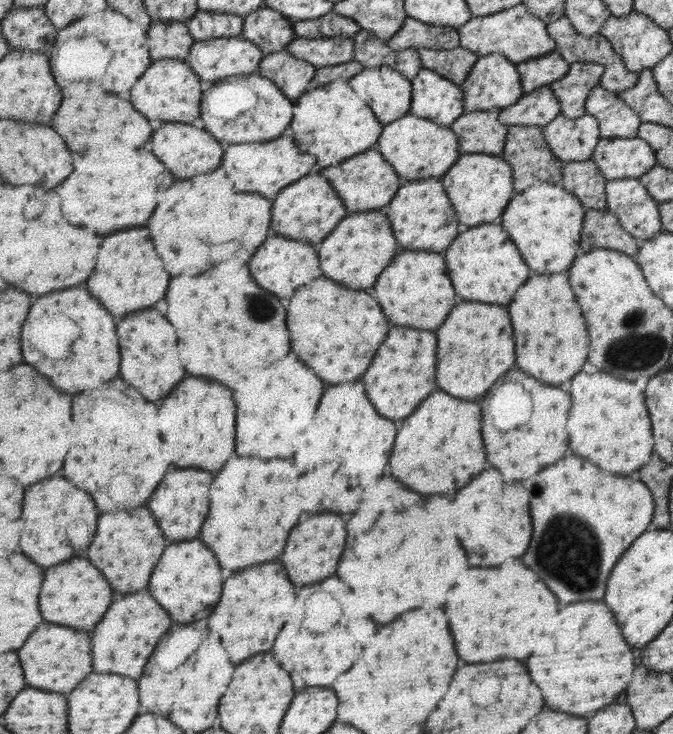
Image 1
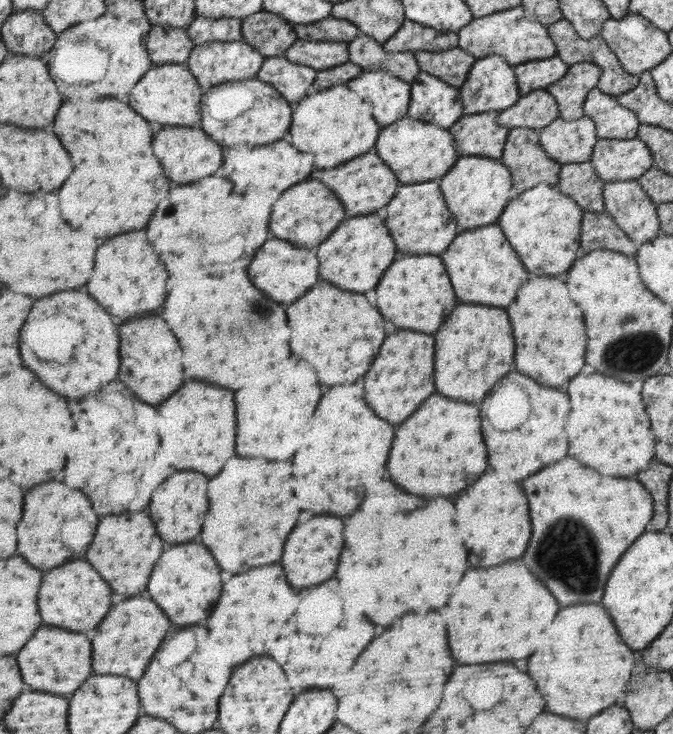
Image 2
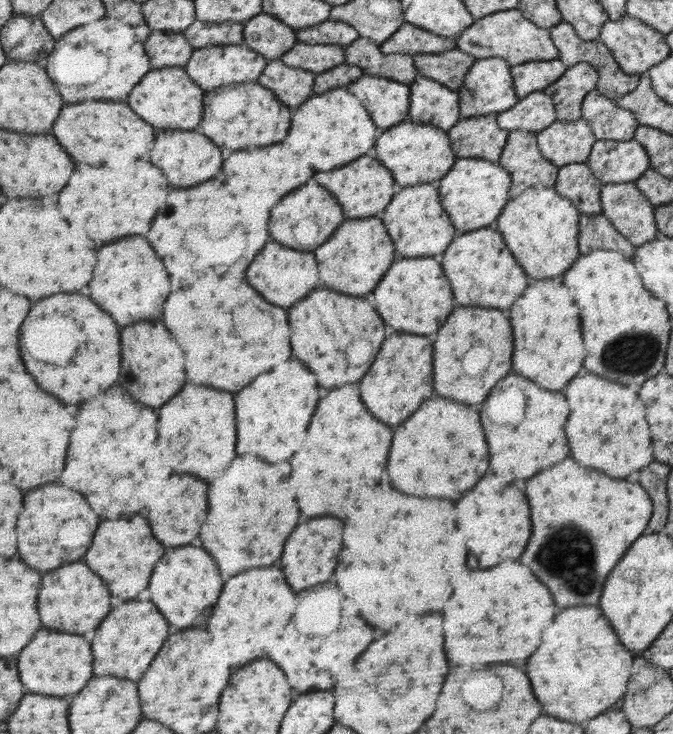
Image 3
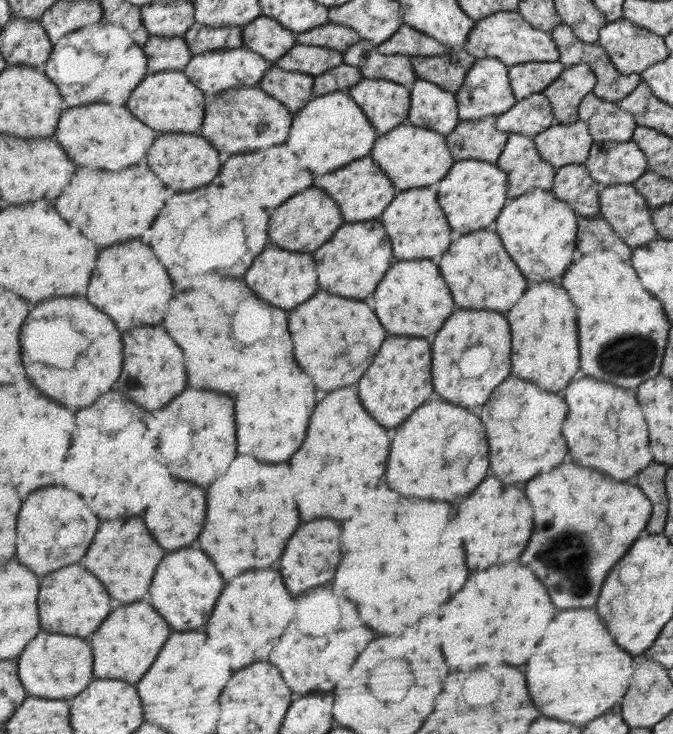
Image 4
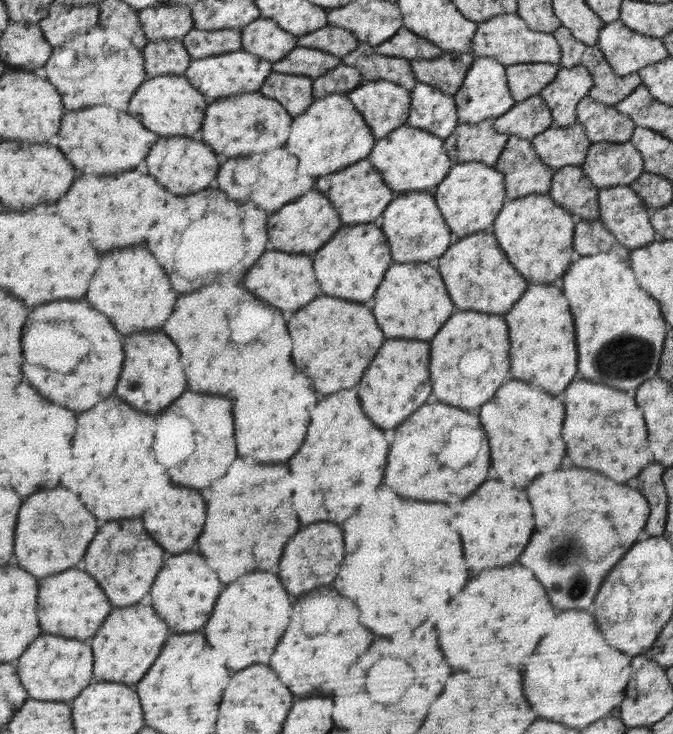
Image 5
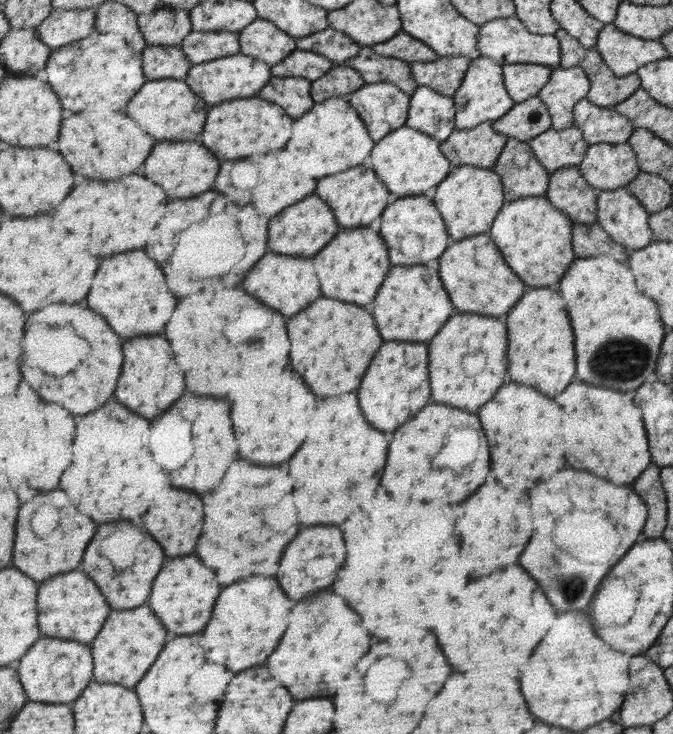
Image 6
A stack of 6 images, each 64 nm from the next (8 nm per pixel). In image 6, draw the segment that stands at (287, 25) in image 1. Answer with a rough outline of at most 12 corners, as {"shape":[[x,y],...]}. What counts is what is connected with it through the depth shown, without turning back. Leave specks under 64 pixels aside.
{"shape":[[259,18],[240,32],[240,52],[273,67],[298,49]]}

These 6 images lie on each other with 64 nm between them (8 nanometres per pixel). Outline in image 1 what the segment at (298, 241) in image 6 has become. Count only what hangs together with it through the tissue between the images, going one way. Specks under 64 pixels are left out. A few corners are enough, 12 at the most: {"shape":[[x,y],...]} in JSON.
{"shape":[[321,174],[281,190],[271,232],[319,244],[347,216]]}

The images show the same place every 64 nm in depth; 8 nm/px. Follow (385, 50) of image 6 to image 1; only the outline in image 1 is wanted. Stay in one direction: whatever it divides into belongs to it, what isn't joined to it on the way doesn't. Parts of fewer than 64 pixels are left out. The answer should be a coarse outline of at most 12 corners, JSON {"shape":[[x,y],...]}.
{"shape":[[408,16],[387,43],[398,51],[460,46],[460,29]]}

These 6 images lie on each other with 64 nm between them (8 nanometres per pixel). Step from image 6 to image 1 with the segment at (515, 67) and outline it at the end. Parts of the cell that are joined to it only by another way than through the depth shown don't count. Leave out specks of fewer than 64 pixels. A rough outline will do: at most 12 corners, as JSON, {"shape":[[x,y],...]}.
{"shape":[[554,50],[518,63],[524,94],[560,81],[572,65]]}

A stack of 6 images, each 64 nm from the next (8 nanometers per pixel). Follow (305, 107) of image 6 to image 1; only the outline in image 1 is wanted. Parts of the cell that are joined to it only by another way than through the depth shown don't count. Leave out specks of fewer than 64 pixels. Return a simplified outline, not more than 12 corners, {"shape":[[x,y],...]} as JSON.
{"shape":[[288,50],[265,55],[259,73],[295,100],[317,69]]}

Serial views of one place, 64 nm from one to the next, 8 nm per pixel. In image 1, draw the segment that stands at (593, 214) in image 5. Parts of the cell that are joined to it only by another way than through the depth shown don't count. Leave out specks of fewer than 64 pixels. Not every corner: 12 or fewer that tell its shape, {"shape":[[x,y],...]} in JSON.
{"shape":[[591,158],[564,166],[561,184],[584,208],[607,210],[609,180]]}

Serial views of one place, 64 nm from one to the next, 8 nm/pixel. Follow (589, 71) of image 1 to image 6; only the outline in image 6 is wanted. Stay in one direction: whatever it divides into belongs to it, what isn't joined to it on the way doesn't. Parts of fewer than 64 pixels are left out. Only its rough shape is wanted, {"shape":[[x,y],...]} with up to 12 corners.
{"shape":[[580,66],[556,67],[538,94],[552,128],[574,126],[592,81]]}

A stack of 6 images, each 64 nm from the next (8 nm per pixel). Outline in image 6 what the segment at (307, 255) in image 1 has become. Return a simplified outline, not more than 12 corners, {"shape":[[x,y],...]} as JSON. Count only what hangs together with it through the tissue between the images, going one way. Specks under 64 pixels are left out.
{"shape":[[267,254],[245,290],[295,316],[322,288],[313,260]]}

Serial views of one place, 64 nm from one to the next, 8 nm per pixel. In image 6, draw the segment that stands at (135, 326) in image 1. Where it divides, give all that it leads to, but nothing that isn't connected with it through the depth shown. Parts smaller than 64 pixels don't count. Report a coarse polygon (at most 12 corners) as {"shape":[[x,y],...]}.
{"shape":[[163,336],[125,342],[117,400],[155,418],[185,394]]}

